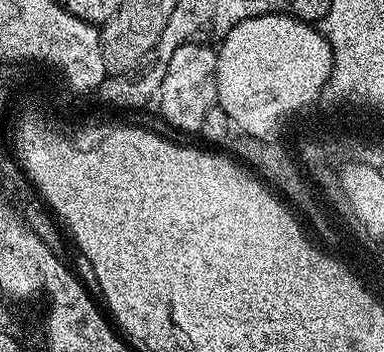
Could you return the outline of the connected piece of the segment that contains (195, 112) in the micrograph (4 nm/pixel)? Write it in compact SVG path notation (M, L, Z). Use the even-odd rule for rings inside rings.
M211 43L187 44L174 50L174 55L170 57L170 66L166 66L166 78L162 78L158 93L160 112L170 127L177 128L180 132L199 133L202 118L206 118L206 110L217 107L217 55L217 49Z

